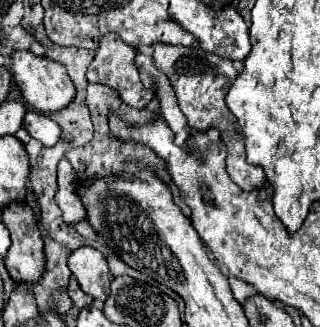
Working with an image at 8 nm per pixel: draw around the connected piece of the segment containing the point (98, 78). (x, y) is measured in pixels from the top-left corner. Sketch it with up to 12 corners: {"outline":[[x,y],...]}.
{"outline":[[101,37],[87,81],[109,85],[143,109],[155,89],[141,85],[135,47]]}

